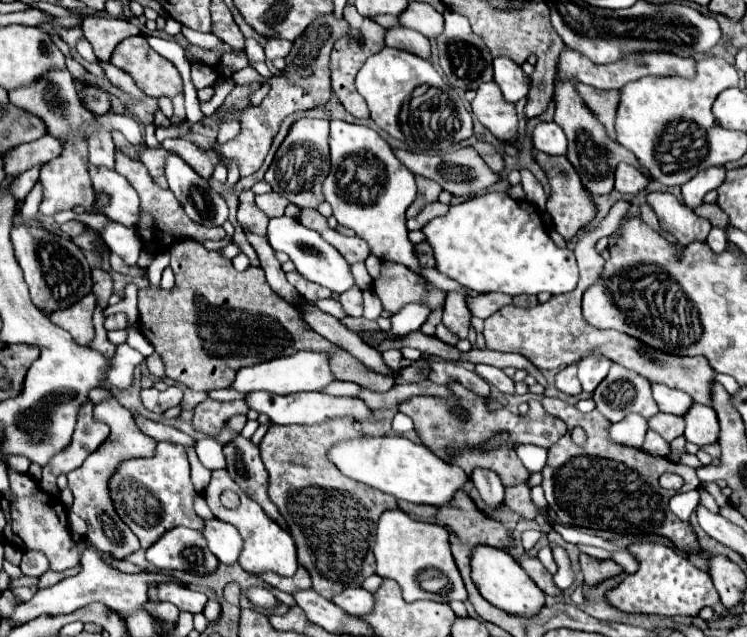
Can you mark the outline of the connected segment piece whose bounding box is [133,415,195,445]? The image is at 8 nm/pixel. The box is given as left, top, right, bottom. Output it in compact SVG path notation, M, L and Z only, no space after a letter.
M133 415L133 419L135 419L137 427L141 429L141 433L145 433L147 437L151 437L151 439L153 439L153 441L157 441L157 443L159 443L159 441L167 441L167 443L195 445L195 441L193 441L187 433L183 433L183 431L179 431L179 429L171 427L171 425L157 423L157 421L145 419L145 417L141 417L141 415Z

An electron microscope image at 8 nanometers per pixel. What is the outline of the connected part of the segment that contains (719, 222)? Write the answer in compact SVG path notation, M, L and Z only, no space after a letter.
M699 205L697 209L695 209L695 213L699 215L699 217L703 217L703 219L707 219L713 227L727 227L729 225L729 219L727 219L727 215L725 215L725 211L721 211L717 205Z

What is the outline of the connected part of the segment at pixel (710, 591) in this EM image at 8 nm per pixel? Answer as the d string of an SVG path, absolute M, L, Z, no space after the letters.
M635 543L629 551L639 559L639 571L627 575L625 581L607 593L611 605L627 613L647 613L659 617L695 617L703 607L719 603L719 595L713 587L711 575L699 571L687 557L661 543Z

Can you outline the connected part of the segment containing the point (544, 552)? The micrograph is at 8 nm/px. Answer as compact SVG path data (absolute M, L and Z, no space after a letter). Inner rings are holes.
M545 545L545 547L541 547L541 549L539 549L539 553L537 553L537 557L539 557L539 561L541 561L549 571L551 571L551 574L555 575L557 572L557 565L555 561L553 561L551 547L547 547L547 545Z

